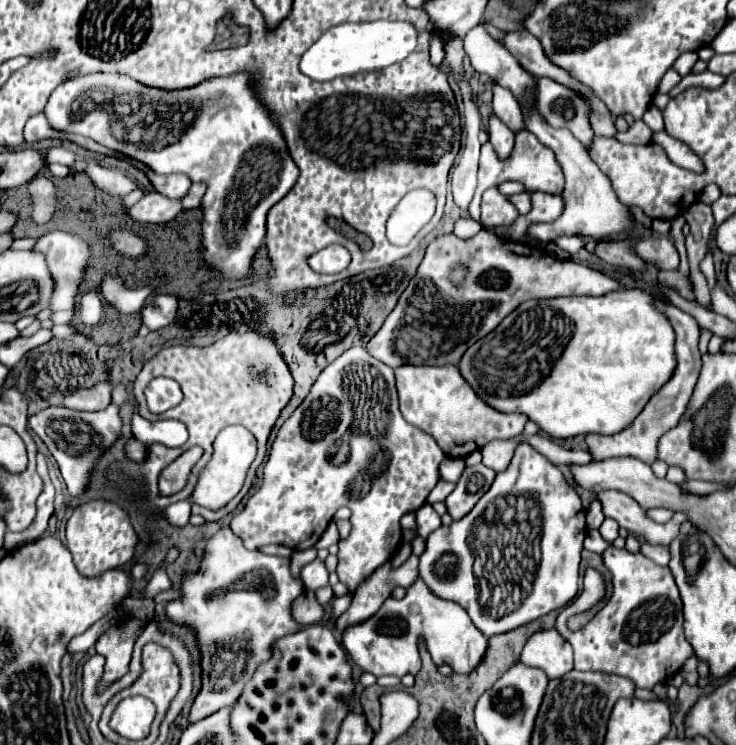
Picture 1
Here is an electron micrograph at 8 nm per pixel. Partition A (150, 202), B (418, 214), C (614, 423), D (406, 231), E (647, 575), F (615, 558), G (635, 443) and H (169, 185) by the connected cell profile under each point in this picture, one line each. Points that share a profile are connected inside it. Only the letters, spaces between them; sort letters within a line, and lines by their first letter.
A
B D
C
E F
G
H

